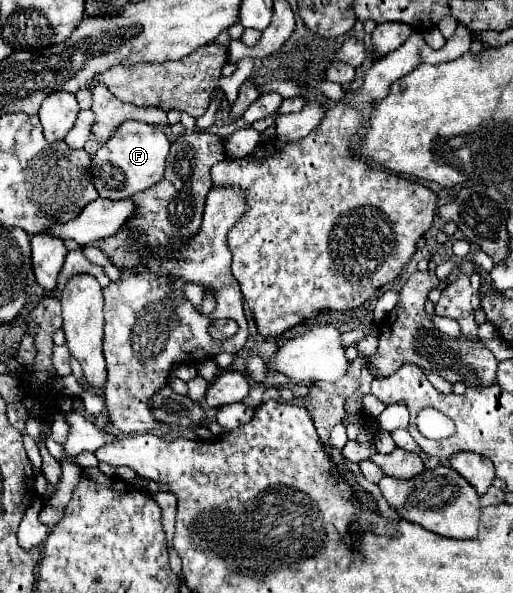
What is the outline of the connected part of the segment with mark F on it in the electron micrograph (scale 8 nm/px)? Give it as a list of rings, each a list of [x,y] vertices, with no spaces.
[[[124,122],[116,134],[92,158],[92,178],[98,194],[110,200],[130,198],[136,192],[148,190],[164,178],[164,162],[170,142],[160,128],[144,122]]]

